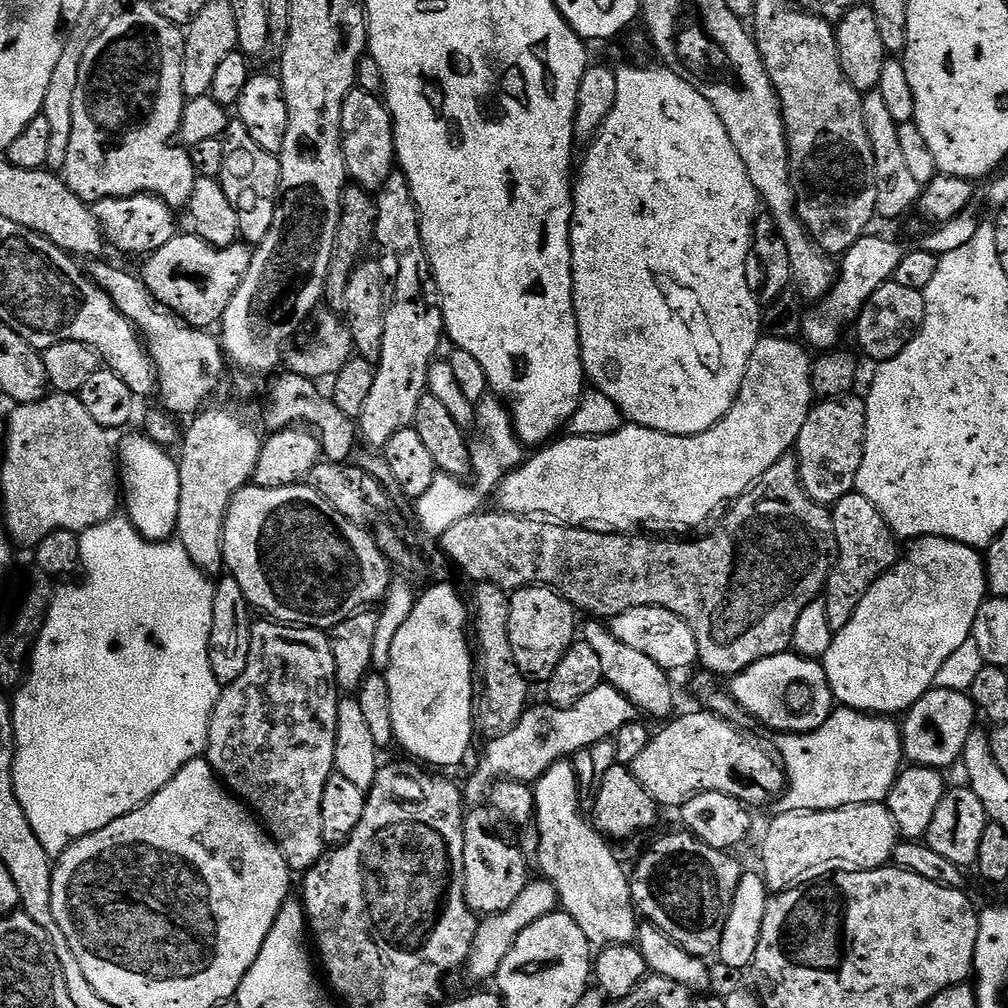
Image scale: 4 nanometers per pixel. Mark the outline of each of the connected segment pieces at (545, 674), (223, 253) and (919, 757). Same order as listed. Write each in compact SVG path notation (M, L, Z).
M533 586L517 588L511 593L510 646L514 646L514 658L520 672L529 681L551 680L558 662L562 662L566 650L577 639L576 616L578 617L577 609L573 608L565 596L558 595L552 588Z
M177 234L143 261L142 279L148 293L172 315L191 328L208 330L213 327L211 324L223 321L230 298L234 298L238 286L242 286L242 278L246 278L246 270L250 270L252 254L253 249L243 242L215 248L201 236Z
M933 686L916 705L908 709L902 720L904 758L909 765L918 768L948 770L951 764L959 765L964 755L966 738L977 727L976 704L967 691L955 692L952 688Z

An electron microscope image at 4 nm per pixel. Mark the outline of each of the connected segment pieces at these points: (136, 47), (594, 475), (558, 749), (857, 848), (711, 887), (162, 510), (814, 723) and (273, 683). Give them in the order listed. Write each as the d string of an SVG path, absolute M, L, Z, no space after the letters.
M144 2L144 4L136 4L132 9L130 8L121 11L116 20L110 22L110 26L106 26L106 30L102 30L102 34L98 34L98 38L94 38L94 42L86 54L82 83L74 98L74 130L70 134L70 150L66 150L66 162L62 169L62 175L64 181L70 186L70 190L74 190L74 194L78 194L78 198L89 202L104 200L108 196L118 198L119 196L147 194L160 197L173 210L180 210L187 205L190 194L194 190L194 182L198 179L189 149L179 143L176 143L177 145L172 144L172 139L175 141L179 137L180 123L186 103L186 97L182 90L185 33L177 25L172 24L166 18L162 18L162 14L158 14L158 10L154 10L151 3Z
M773 336L757 339L734 406L713 428L702 434L671 436L649 428L625 426L609 436L568 434L565 440L549 443L541 452L529 455L519 468L512 469L501 481L499 511L515 516L547 518L569 526L587 526L609 534L628 534L639 529L636 528L639 524L696 528L706 523L708 516L729 502L739 500L759 482L766 470L770 470L770 466L774 466L774 462L778 462L778 458L795 449L798 434L802 434L802 426L814 403L810 382L813 357L808 354L809 349L796 340Z
M607 682L590 690L590 694L586 694L569 708L543 707L529 706L525 708L518 726L514 726L514 730L510 730L510 734L495 736L487 741L488 749L485 750L480 765L473 770L468 785L465 783L462 788L465 801L469 805L483 805L489 799L492 787L497 780L516 780L519 784L535 785L544 773L550 771L552 767L561 763L565 758L575 757L576 753L586 750L586 746L594 746L603 740L612 740L618 734L618 730L622 730L622 726L638 719L638 711L630 699L623 696L619 690Z
M887 803L883 804L851 804L845 808L835 808L834 810L826 810L825 812L780 812L772 820L772 825L768 828L768 833L764 836L764 868L762 872L771 883L777 884L777 889L784 890L789 886L795 885L799 876L808 876L815 868L824 868L827 864L836 864L841 860L841 865L851 866L856 870L871 870L874 868L883 868L891 861L892 851L896 849L898 843L898 833L896 831L896 823L890 814Z
M691 835L668 836L653 852L648 852L640 860L640 865L630 876L632 902L636 911L647 923L653 924L666 938L670 938L686 954L701 958L715 957L720 950L723 930L732 910L732 903L738 890L742 866L735 860L735 855L719 852L706 846L701 840Z
M145 433L130 434L118 444L118 467L122 485L122 504L128 512L127 519L147 538L157 542L168 542L176 532L180 513L182 482L177 459L170 456L163 445L157 444Z
M792 650L754 662L754 666L731 677L730 684L735 707L775 734L801 736L813 732L821 728L834 711L832 688L828 685L823 663L798 656Z
M260 618L253 623L252 641L248 651L246 670L242 678L227 685L220 693L220 701L212 712L212 721L208 727L208 746L206 759L215 769L221 781L243 803L252 809L269 836L276 841L288 860L288 867L303 874L314 867L324 857L326 845L323 838L323 792L326 790L328 779L333 776L336 766L336 731L338 730L338 706L342 693L336 687L336 671L334 670L334 650L330 650L329 633L319 628L301 628L291 624L281 624L271 618Z

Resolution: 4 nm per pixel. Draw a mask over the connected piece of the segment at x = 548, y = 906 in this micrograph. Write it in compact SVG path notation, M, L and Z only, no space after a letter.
M537 878L528 883L526 890L522 890L522 894L518 894L518 898L514 898L513 904L506 906L506 910L493 916L483 917L476 925L474 946L470 950L470 958L466 965L469 978L495 981L502 961L506 959L506 954L510 954L514 942L518 942L518 934L522 934L526 926L534 926L538 918L546 918L546 914L557 911L557 908L556 887L543 878Z

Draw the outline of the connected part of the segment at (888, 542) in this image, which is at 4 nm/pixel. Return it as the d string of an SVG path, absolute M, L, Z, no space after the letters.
M858 491L843 496L837 504L831 505L830 511L836 535L836 562L828 575L822 598L826 602L826 615L830 618L830 630L835 634L854 618L854 610L858 610L862 598L866 598L870 586L895 566L898 537L884 521L884 515Z

